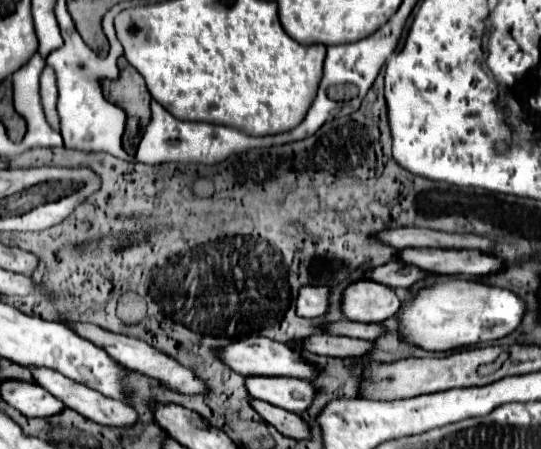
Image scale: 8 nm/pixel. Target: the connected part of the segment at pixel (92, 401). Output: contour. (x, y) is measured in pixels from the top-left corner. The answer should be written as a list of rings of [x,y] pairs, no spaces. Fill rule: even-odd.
[[[30,369],[30,371],[34,373],[34,379],[40,387],[46,387],[68,409],[78,411],[80,415],[92,419],[94,423],[108,427],[134,427],[138,423],[138,413],[122,401],[110,401],[108,397],[102,397],[102,393],[82,383],[70,381],[50,369],[38,371]]]

